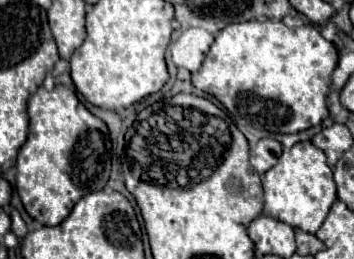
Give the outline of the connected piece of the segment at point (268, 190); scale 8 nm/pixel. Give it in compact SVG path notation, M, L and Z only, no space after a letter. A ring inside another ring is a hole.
M310 141L296 143L294 147L284 149L278 163L268 173L264 173L262 187L264 187L264 215L284 221L306 233L316 233L320 229L332 203L338 199L332 169L326 163L326 155Z

